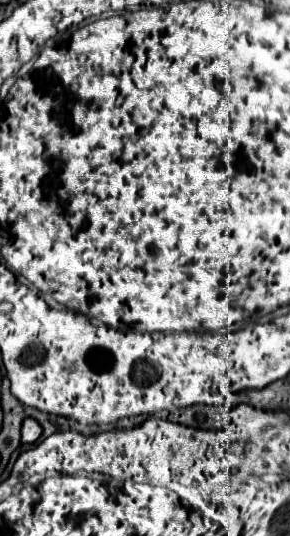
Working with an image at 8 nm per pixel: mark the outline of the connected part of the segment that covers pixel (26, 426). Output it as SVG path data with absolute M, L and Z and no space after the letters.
M27 417L21 425L21 443L35 443L41 437L41 431L41 425L33 417Z

